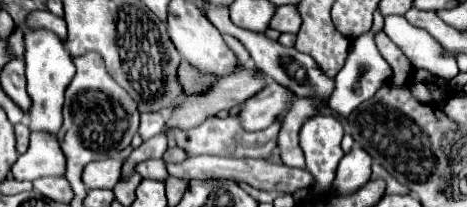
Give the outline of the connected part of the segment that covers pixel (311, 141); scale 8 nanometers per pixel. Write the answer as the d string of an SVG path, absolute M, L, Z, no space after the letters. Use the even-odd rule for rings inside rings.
M317 115L301 129L301 149L305 153L307 171L315 179L315 189L329 191L337 165L343 157L341 139L343 125L331 115Z

